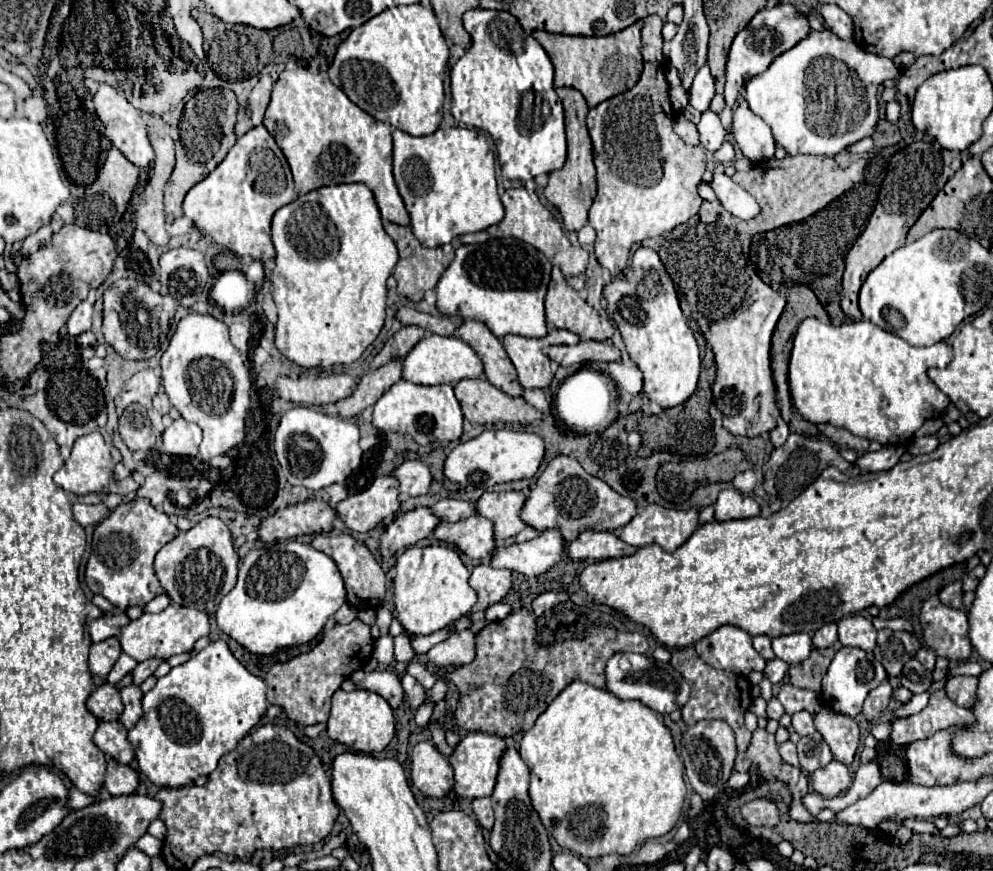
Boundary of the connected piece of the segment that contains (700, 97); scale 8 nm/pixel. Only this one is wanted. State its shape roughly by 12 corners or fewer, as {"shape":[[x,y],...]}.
{"shape":[[704,66],[690,88],[690,104],[704,112],[714,96],[714,78]]}

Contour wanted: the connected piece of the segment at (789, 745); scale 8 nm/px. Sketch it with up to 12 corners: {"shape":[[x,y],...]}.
{"shape":[[792,740],[780,744],[780,756],[798,766],[796,744]]}

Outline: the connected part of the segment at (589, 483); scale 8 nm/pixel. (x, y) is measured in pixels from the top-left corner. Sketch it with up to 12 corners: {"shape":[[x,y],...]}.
{"shape":[[556,456],[520,516],[540,532],[558,526],[618,530],[636,502]]}

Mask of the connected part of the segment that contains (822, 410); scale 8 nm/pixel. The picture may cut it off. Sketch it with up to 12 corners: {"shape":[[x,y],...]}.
{"shape":[[870,320],[800,322],[790,394],[812,424],[906,444],[950,404]]}

